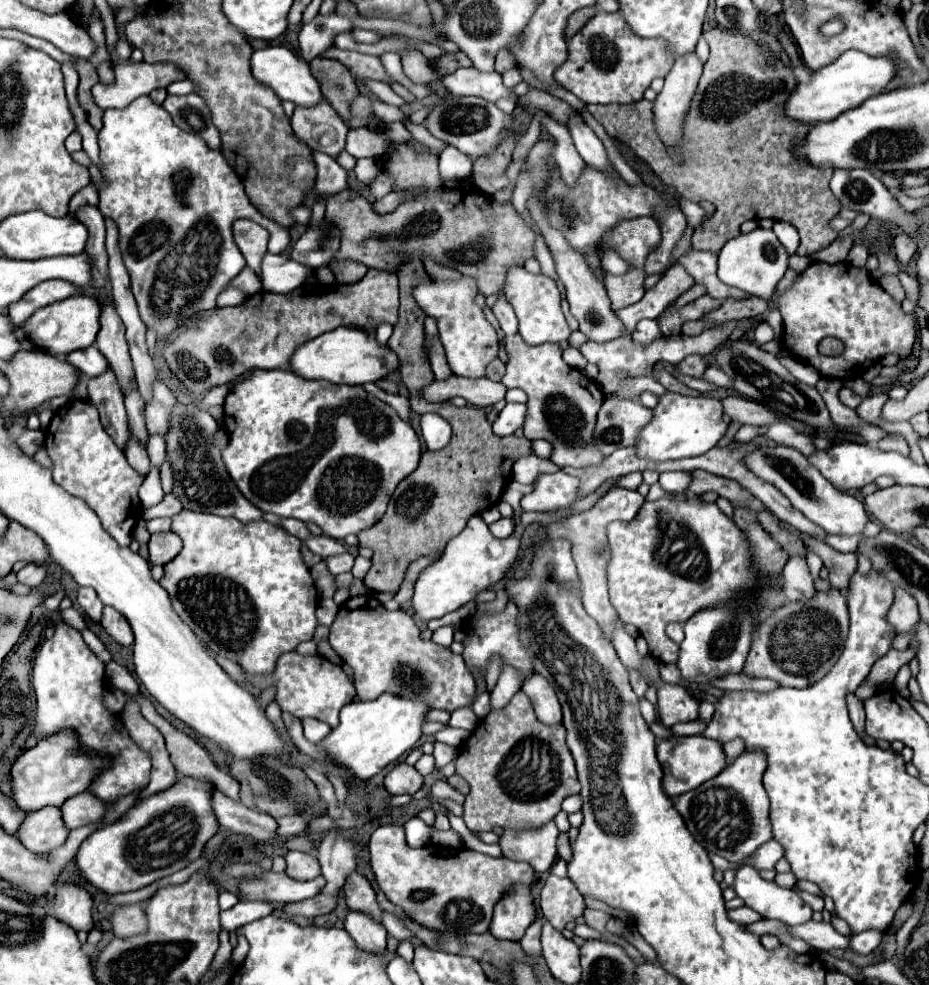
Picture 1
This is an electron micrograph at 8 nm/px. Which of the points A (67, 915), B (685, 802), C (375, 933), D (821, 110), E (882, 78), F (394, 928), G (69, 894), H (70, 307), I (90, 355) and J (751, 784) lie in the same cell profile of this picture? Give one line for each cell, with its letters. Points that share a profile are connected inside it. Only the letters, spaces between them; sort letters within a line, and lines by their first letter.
A G
B J
C
D E
F
H
I

